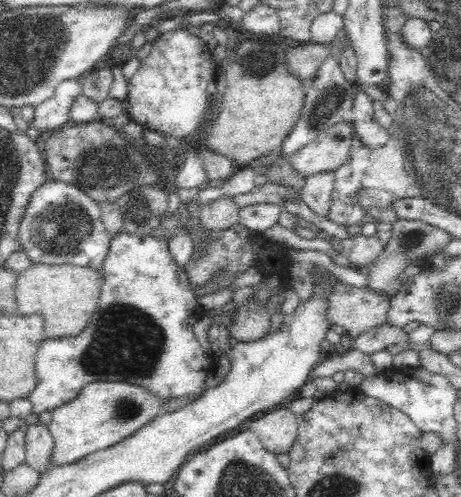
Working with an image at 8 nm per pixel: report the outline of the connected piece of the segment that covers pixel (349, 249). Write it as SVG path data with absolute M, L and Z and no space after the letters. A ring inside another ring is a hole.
M360 233L342 241L342 255L348 258L350 266L363 271L374 262L382 248L384 244L376 235L368 237Z

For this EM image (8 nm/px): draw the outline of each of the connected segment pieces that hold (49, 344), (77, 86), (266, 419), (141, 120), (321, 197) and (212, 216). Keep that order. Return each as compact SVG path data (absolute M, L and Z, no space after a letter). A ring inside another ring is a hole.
M126 230L110 235L110 248L100 268L104 284L96 312L78 334L45 338L40 343L34 368L35 386L28 396L33 412L53 411L76 398L86 384L98 381L138 384L164 401L188 394L197 398L205 391L202 384L208 376L208 368L212 368L212 358L202 349L192 331L203 310L191 290L185 267L172 263L168 246L166 239L142 237Z
M80 78L62 80L50 98L35 106L34 118L30 124L50 132L69 125L68 108L82 92L81 83Z
M278 406L243 422L243 428L254 432L262 446L274 454L289 452L298 438L298 416L289 408Z
M181 25L174 30L159 34L153 41L152 50L148 56L140 60L137 71L127 80L126 101L129 108L128 116L144 129L155 130L164 136L171 136L182 143L194 131L199 129L202 118L209 110L208 84L215 80L218 64L212 59L212 50L198 35L188 32Z
M327 171L304 178L301 188L302 201L316 213L326 217L329 212L330 198L336 182L336 172Z
M223 197L200 208L200 223L208 230L224 231L234 224L239 225L240 207L234 197Z

